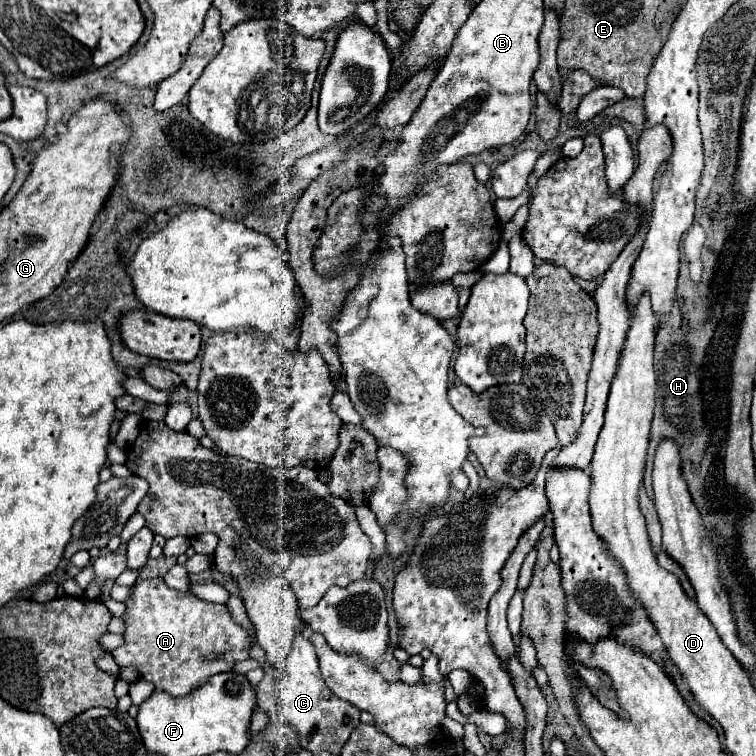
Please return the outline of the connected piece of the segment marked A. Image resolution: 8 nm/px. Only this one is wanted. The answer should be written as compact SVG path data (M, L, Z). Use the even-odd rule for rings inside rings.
M164 579L134 583L124 605L124 645L114 649L112 657L122 667L132 665L138 677L150 681L156 691L166 691L174 697L186 695L212 675L232 671L238 661L248 659L252 639L234 621L226 605L208 603L192 593L172 589Z

